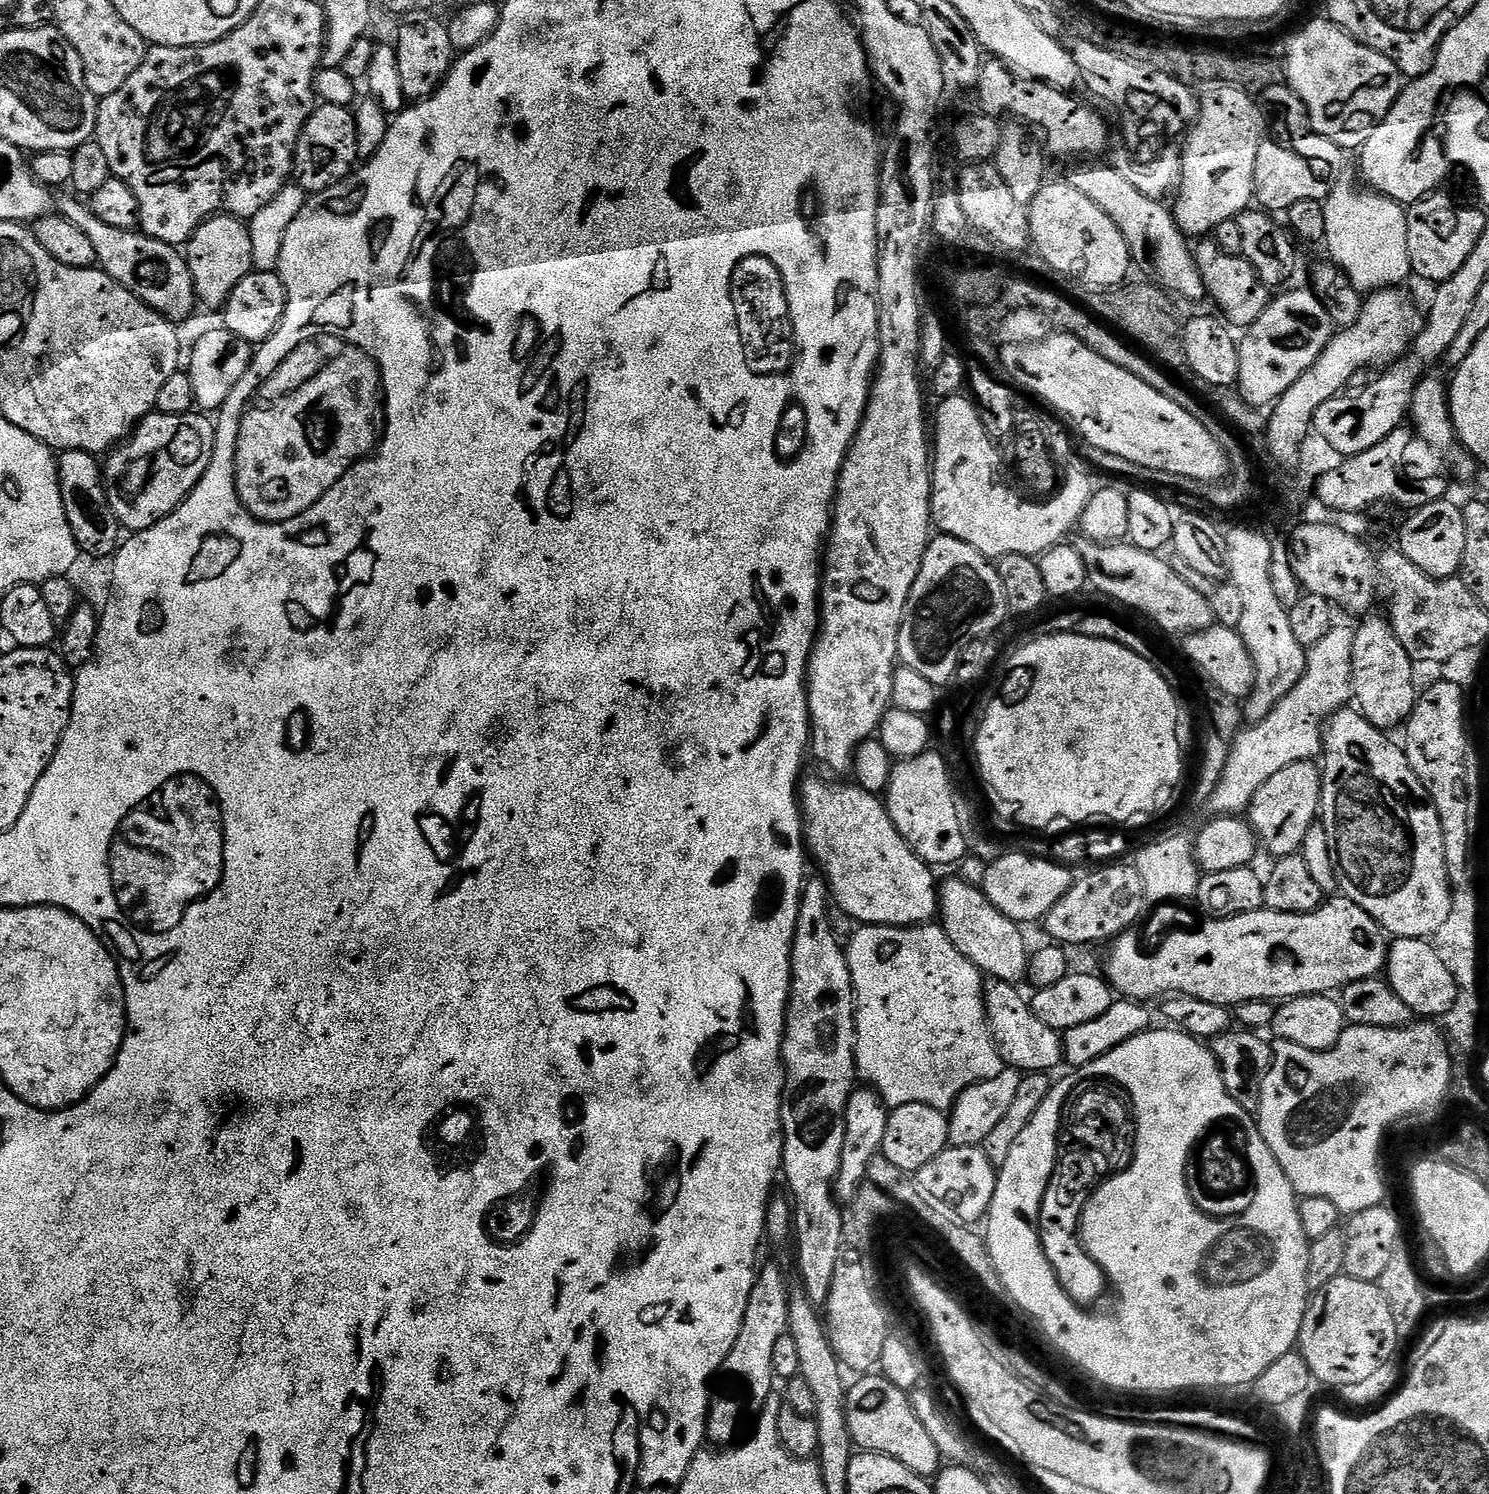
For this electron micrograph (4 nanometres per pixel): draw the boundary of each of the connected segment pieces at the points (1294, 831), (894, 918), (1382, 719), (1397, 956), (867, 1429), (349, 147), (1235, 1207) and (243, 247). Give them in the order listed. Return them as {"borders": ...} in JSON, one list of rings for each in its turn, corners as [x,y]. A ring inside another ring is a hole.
{"borders":[[[[1311,760],[1294,762],[1294,766],[1278,770],[1278,774],[1267,780],[1250,802],[1246,819],[1256,831],[1263,851],[1265,848],[1272,858],[1297,855],[1302,842],[1306,842],[1306,834],[1310,826],[1317,823],[1320,814],[1321,775],[1321,769]]],[[[816,776],[807,780],[808,777],[798,788],[806,848],[811,859],[813,856],[820,863],[819,871],[828,882],[835,907],[845,911],[860,926],[881,924],[891,928],[914,928],[935,921],[940,907],[937,873],[918,858],[902,834],[898,834],[894,822],[890,822],[887,803],[877,793],[868,792],[852,782],[827,784]]],[[[1368,614],[1356,628],[1352,659],[1352,695],[1355,707],[1381,730],[1399,729],[1414,710],[1418,699],[1414,661],[1398,642],[1397,629],[1383,615]]],[[[1401,936],[1391,941],[1388,949],[1386,979],[1394,994],[1410,1006],[1410,1010],[1420,1018],[1441,1018],[1455,1004],[1459,988],[1455,976],[1446,968],[1427,939],[1415,940]]],[[[864,1374],[857,1380],[860,1381],[848,1388],[846,1410],[853,1445],[861,1452],[877,1452],[894,1458],[919,1476],[935,1477],[942,1467],[942,1457],[938,1446],[934,1446],[934,1438],[930,1438],[926,1426],[914,1414],[909,1393],[898,1390],[882,1374]]],[[[321,103],[311,118],[305,122],[296,143],[296,153],[292,159],[295,183],[308,194],[324,192],[334,187],[357,167],[357,150],[358,134],[353,109]]],[[[1235,1122],[1213,1124],[1192,1150],[1186,1169],[1190,1198],[1207,1216],[1240,1216],[1254,1202],[1256,1181],[1248,1161],[1248,1139]]],[[[217,214],[211,216],[192,235],[186,245],[188,269],[194,278],[197,301],[208,308],[223,309],[234,294],[234,288],[242,278],[253,272],[254,253],[250,247],[250,230],[238,216]]]]}

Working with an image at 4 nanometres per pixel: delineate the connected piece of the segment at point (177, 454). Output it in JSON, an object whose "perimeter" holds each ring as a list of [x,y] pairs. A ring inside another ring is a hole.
{"perimeter":[[[191,411],[185,416],[167,416],[165,412],[145,416],[136,425],[135,432],[123,441],[102,464],[110,508],[114,510],[121,529],[132,534],[145,532],[150,526],[166,519],[198,486],[198,482],[206,474],[214,458],[215,449],[216,426],[207,415]]]}

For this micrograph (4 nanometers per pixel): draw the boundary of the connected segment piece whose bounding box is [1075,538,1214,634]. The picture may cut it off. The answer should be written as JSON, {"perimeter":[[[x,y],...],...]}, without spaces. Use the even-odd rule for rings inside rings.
{"perimeter":[[[1080,538],[1075,541],[1075,546],[1086,562],[1088,579],[1093,589],[1096,587],[1102,595],[1109,596],[1110,599],[1117,600],[1118,603],[1125,604],[1126,607],[1133,608],[1134,611],[1141,612],[1144,616],[1149,616],[1162,631],[1187,634],[1213,627],[1212,611],[1206,598],[1202,598],[1202,594],[1198,594],[1198,590],[1194,590],[1194,586],[1182,582],[1182,578],[1178,578],[1171,563],[1167,559],[1163,560],[1163,555],[1136,548],[1131,542],[1095,544],[1092,540]]]}

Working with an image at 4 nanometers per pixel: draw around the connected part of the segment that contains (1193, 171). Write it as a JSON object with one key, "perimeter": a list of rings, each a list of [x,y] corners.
{"perimeter":[[[1232,84],[1212,86],[1205,92],[1199,99],[1190,131],[1185,135],[1186,144],[1181,149],[1181,184],[1174,200],[1176,224],[1189,237],[1209,235],[1218,222],[1249,211],[1255,199],[1253,172],[1262,139],[1249,93]]]}

